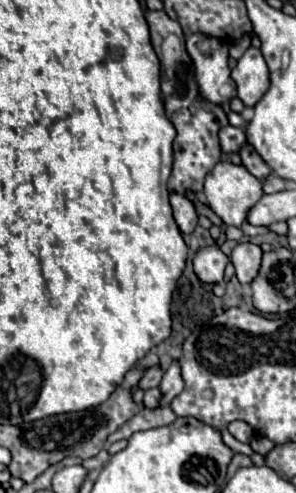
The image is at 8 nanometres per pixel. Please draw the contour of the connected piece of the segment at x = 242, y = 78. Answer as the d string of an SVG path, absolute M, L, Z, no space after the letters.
M249 47L239 59L237 67L231 71L231 77L237 83L239 99L247 107L253 107L269 89L269 69L261 49Z

